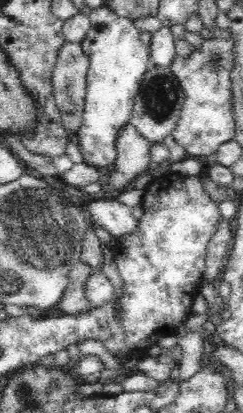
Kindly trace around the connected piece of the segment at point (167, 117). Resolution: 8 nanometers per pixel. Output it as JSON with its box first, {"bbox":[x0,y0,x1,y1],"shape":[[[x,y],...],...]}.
{"bbox":[129,61,185,145],"shape":[[[150,61],[134,100],[129,123],[152,145],[163,143],[163,139],[175,128],[185,97],[177,77],[171,71],[171,65],[160,67]]]}

